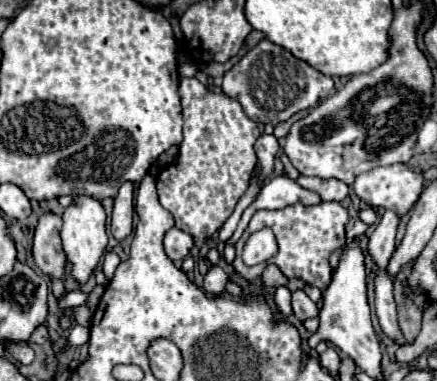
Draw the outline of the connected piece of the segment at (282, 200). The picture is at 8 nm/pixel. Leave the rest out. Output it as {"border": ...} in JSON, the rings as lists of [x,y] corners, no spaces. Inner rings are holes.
{"border":[[[275,176],[263,184],[259,196],[244,211],[240,220],[250,220],[257,210],[279,210],[297,202],[305,206],[313,206],[313,204],[321,204],[323,200],[317,192],[299,186],[295,180],[287,176]]]}

